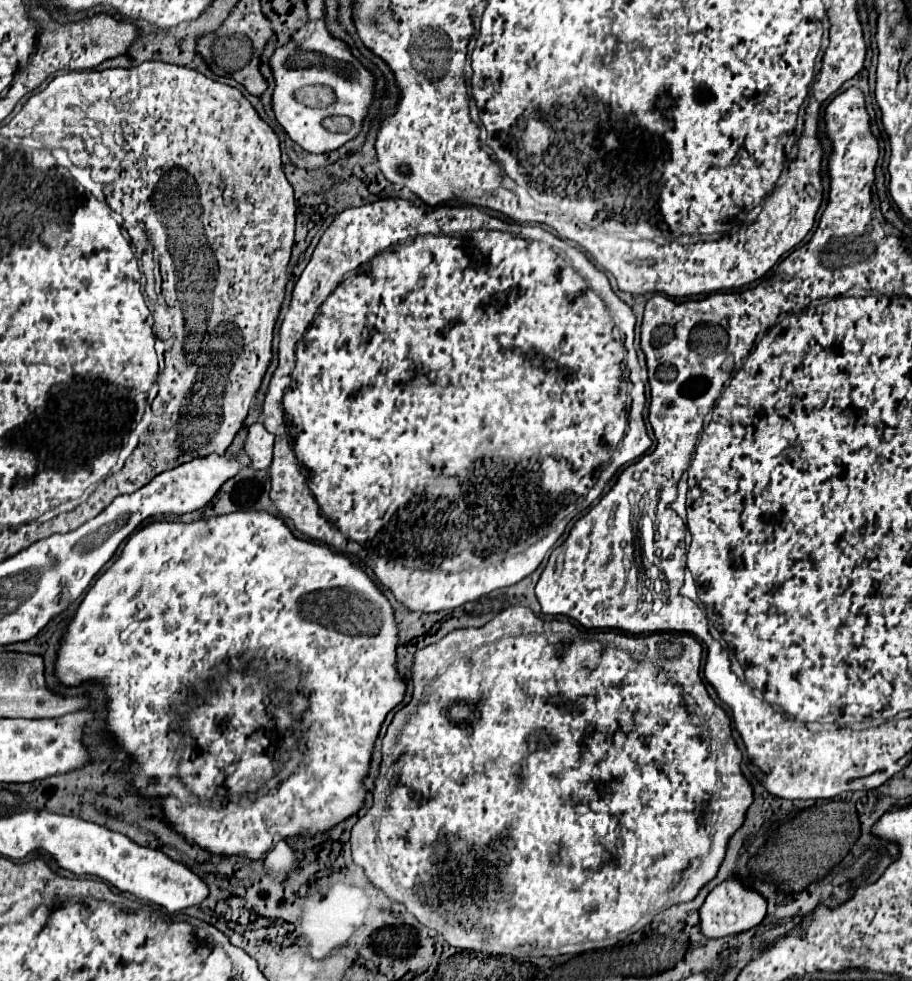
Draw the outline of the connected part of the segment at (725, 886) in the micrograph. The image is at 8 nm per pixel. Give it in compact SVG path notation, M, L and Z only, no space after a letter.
M736 877L718 885L700 909L700 929L706 937L726 937L756 927L766 915L766 899L756 891L744 887Z

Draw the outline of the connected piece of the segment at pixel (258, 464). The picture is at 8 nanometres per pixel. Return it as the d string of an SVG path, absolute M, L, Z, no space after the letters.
M254 423L248 429L244 449L246 449L246 453L250 453L252 469L268 469L270 467L270 463L272 463L272 445L274 445L274 435L268 433L262 423Z

